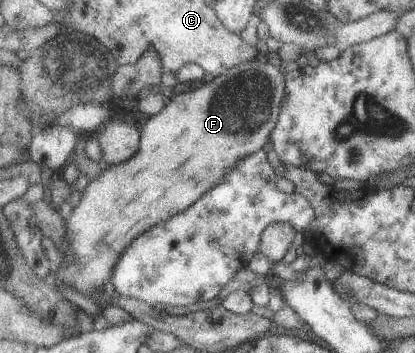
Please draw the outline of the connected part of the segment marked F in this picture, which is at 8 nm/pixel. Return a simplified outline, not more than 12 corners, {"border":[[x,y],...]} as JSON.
{"border":[[256,60],[174,96],[87,186],[59,280],[87,297],[279,125]]}

